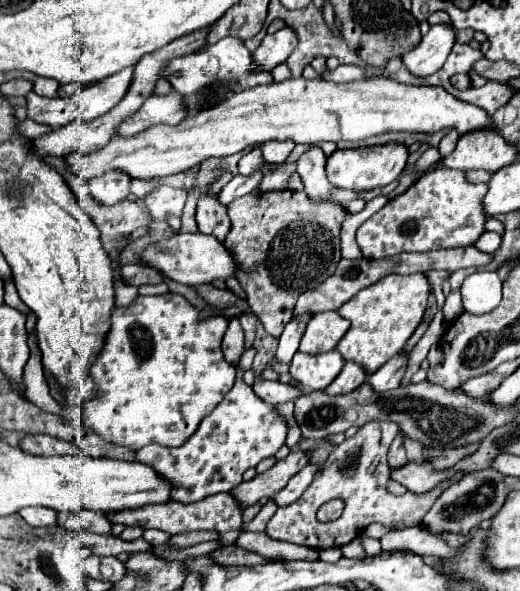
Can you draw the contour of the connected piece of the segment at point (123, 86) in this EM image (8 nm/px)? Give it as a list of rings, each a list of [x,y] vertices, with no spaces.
[[[122,69],[122,73],[116,73],[114,77],[106,77],[94,85],[88,85],[84,91],[72,95],[72,97],[56,97],[56,99],[48,99],[48,97],[42,97],[42,95],[36,95],[34,91],[30,91],[26,95],[26,101],[28,101],[28,109],[26,109],[26,115],[28,119],[32,121],[38,121],[38,123],[48,123],[52,127],[60,127],[60,125],[68,125],[70,121],[76,119],[82,119],[82,121],[92,121],[104,113],[108,113],[114,105],[118,105],[118,101],[124,97],[128,85],[130,85],[130,77],[132,77],[132,69]]]

